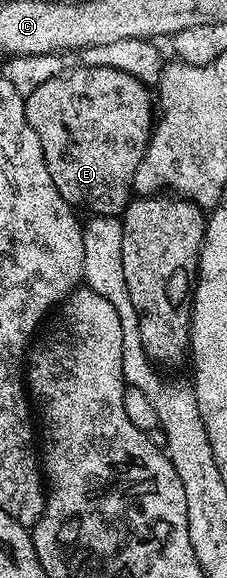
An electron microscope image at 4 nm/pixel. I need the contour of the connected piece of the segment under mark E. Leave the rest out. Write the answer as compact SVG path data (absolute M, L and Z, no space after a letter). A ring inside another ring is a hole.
M77 64L77 69L65 68L57 77L46 79L24 98L24 110L38 143L42 143L42 155L54 179L54 187L77 210L89 209L89 214L116 217L123 214L133 196L132 180L138 163L148 146L154 124L154 97L149 86L134 75L116 69L112 65Z

